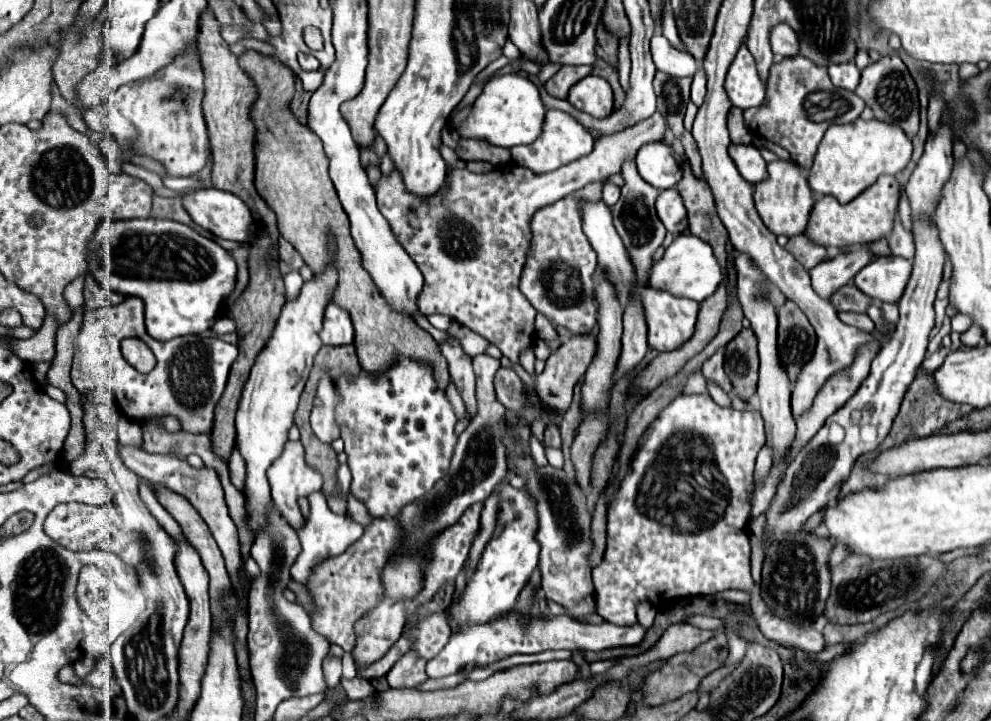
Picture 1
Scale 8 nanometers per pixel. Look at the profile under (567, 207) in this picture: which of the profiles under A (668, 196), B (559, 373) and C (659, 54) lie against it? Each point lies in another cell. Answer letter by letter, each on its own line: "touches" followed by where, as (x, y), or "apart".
A: apart
B: touches (585, 333)
C: apart

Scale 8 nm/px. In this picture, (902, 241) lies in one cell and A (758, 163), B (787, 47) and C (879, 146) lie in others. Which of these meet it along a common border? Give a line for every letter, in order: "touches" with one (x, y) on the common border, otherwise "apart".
A: apart
B: apart
C: apart

